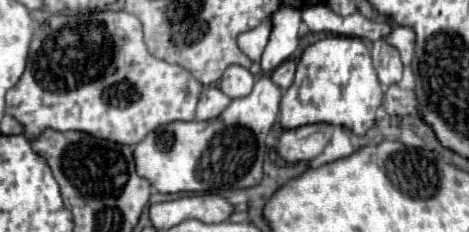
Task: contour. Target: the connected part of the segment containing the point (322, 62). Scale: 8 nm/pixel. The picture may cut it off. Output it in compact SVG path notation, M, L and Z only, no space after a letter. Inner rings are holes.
M331 36L311 44L297 64L293 86L283 92L279 112L281 126L289 130L305 124L325 122L331 126L349 128L357 136L370 133L368 146L379 146L383 140L401 142L417 150L428 150L429 146L433 146L409 126L401 126L399 130L395 128L395 132L391 132L389 118L385 118L383 112L383 100L391 86L379 82L379 76L373 70L371 48L373 42L349 36Z

